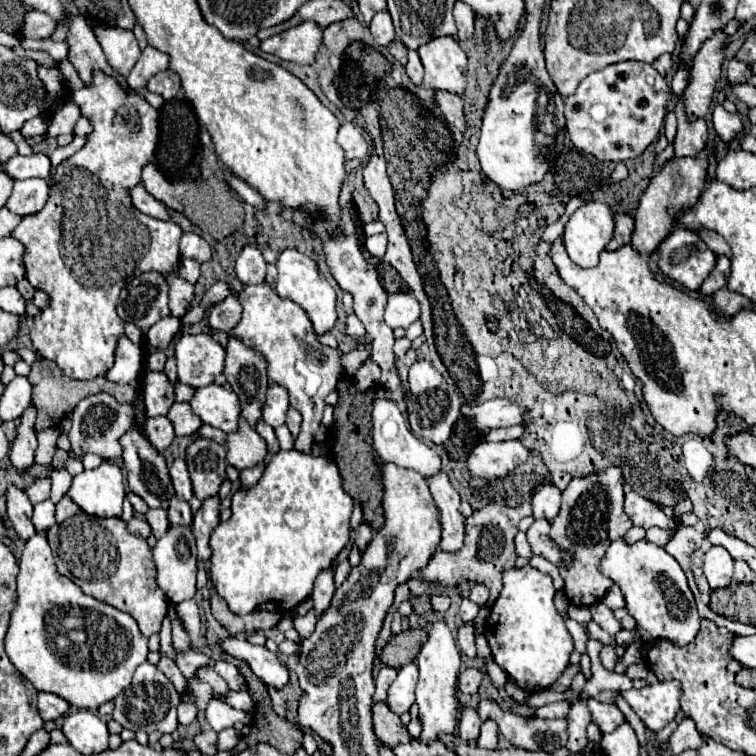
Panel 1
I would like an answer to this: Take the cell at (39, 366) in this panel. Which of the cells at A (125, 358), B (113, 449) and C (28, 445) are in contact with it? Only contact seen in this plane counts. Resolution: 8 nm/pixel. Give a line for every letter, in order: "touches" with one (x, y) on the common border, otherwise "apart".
A: touches (115, 383)
B: touches (100, 392)
C: touches (36, 415)

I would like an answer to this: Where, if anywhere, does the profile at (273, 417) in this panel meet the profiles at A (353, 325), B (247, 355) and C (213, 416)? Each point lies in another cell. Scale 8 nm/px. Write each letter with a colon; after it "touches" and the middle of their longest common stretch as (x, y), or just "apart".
A: apart
B: touches (264, 401)
C: apart

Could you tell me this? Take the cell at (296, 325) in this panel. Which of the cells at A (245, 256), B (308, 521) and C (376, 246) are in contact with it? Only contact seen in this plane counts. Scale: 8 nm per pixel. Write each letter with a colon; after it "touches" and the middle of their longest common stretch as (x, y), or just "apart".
A: touches (255, 284)
B: touches (301, 451)
C: apart

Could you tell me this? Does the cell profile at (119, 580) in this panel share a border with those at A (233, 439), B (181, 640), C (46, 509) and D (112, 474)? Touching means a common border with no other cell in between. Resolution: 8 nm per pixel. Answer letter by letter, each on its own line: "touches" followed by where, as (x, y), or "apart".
A: apart
B: touches (167, 610)
C: touches (55, 517)
D: touches (87, 512)

